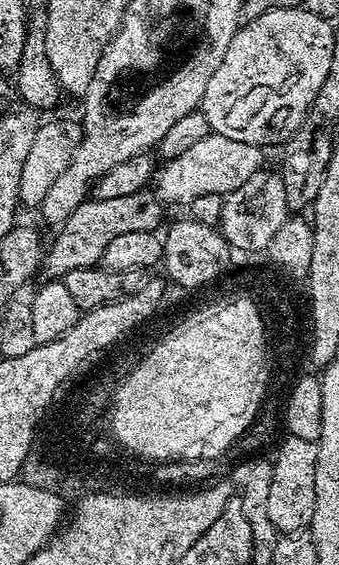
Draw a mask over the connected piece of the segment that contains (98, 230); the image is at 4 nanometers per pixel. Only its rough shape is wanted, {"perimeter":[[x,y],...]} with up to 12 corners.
{"perimeter":[[148,189],[93,198],[62,222],[44,273],[97,266],[123,232],[156,231],[163,206]]}

